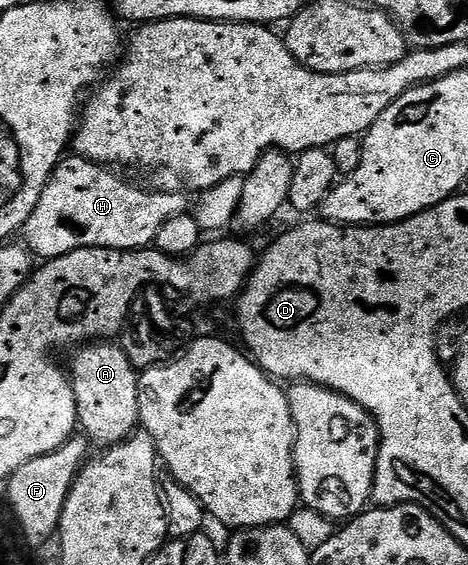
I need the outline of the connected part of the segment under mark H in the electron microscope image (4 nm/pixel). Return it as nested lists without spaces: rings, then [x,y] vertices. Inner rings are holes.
[[[79,156],[65,157],[50,176],[38,208],[34,210],[30,220],[26,220],[22,231],[23,245],[40,260],[61,258],[82,248],[143,250],[155,243],[160,229],[166,223],[189,209],[187,200],[180,194],[171,194],[168,190],[152,190],[147,194],[142,187],[135,186],[116,174],[119,173],[115,169],[100,166],[97,162]]]

